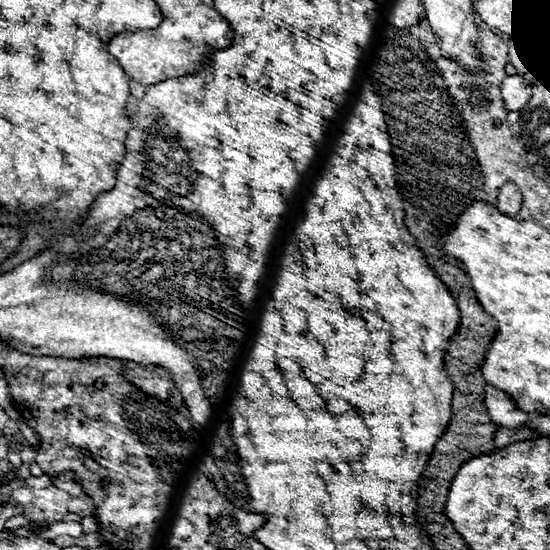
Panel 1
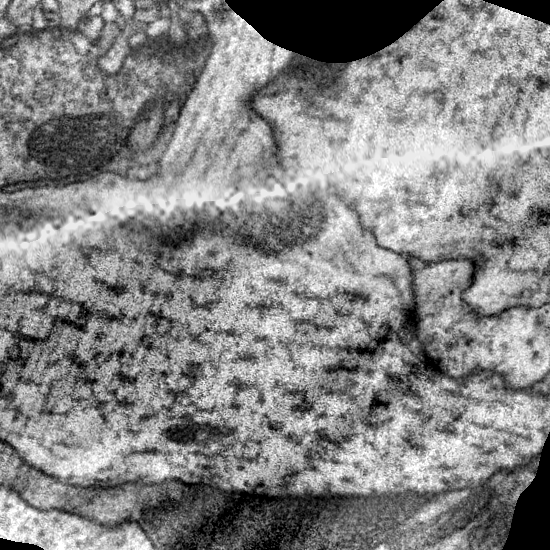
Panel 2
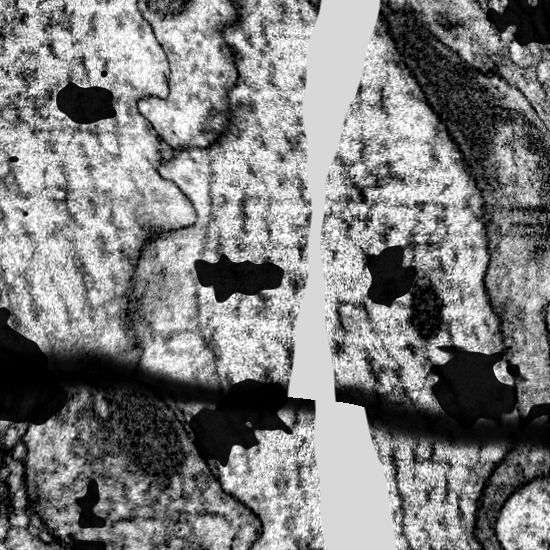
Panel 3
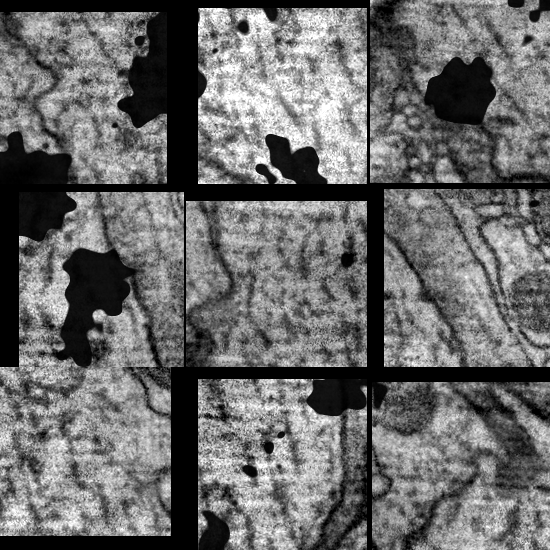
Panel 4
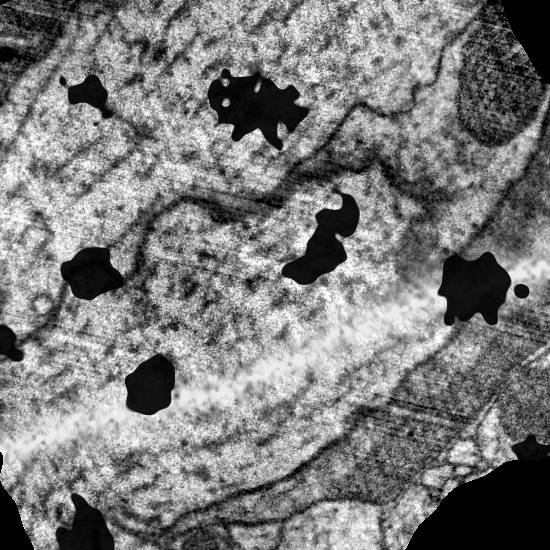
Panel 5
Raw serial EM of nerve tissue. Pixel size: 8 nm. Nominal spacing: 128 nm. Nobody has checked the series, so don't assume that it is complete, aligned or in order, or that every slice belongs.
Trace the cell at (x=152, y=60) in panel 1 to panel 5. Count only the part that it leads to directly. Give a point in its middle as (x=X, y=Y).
(x=470, y=135)

